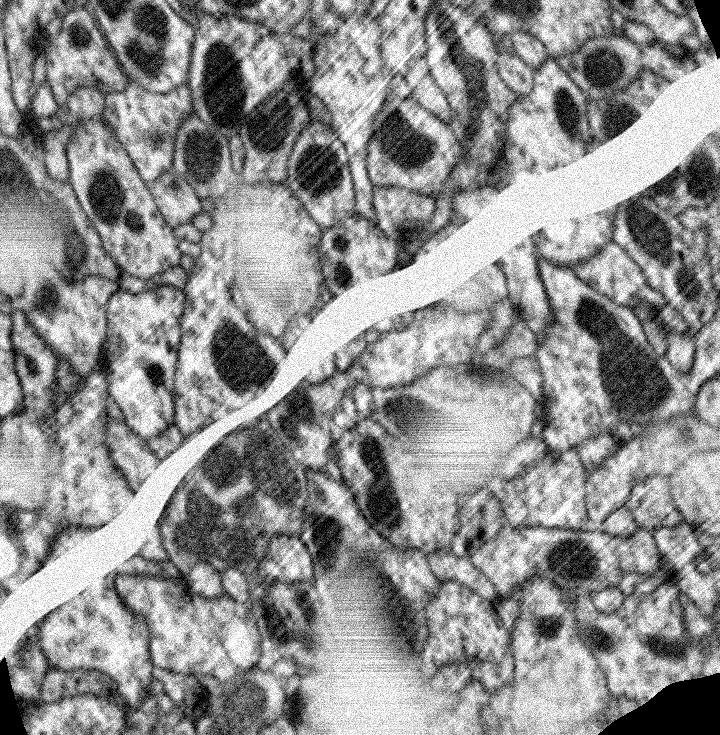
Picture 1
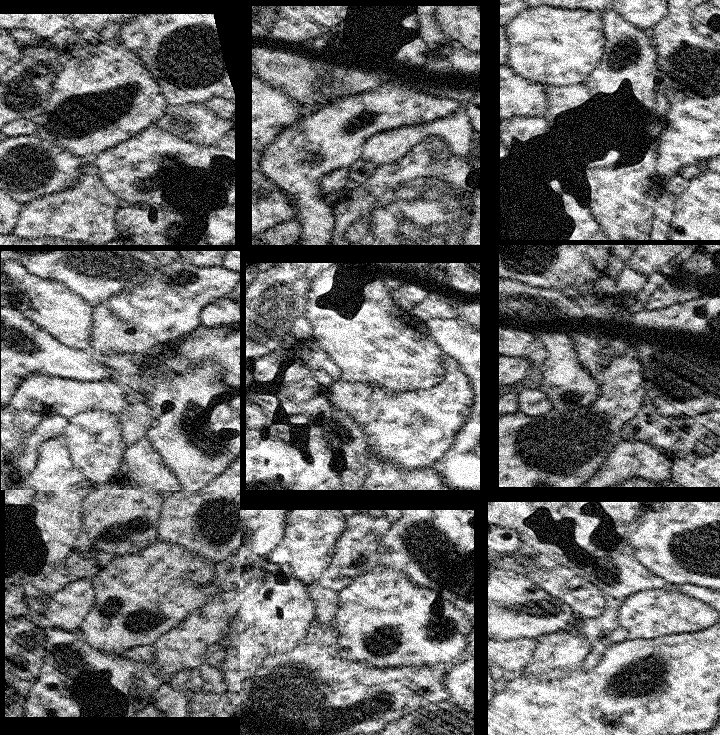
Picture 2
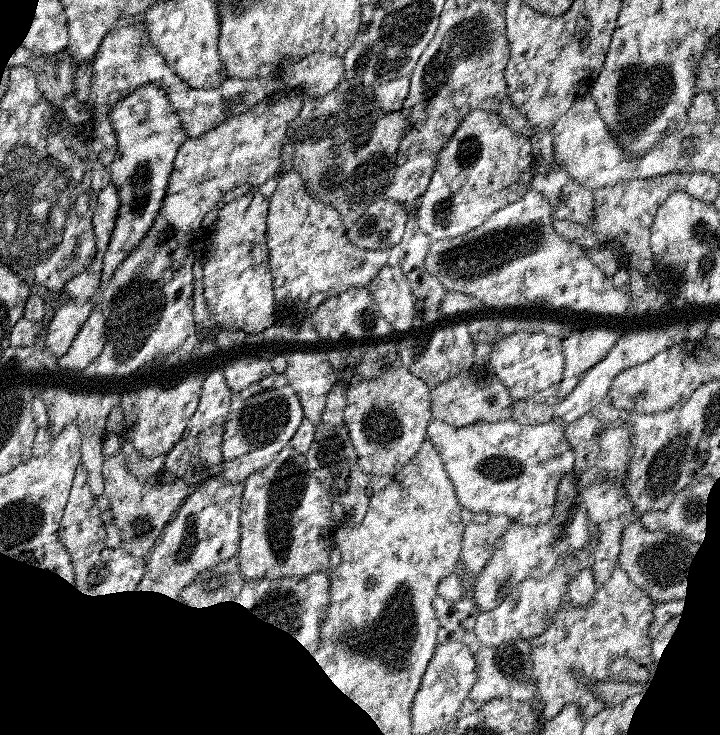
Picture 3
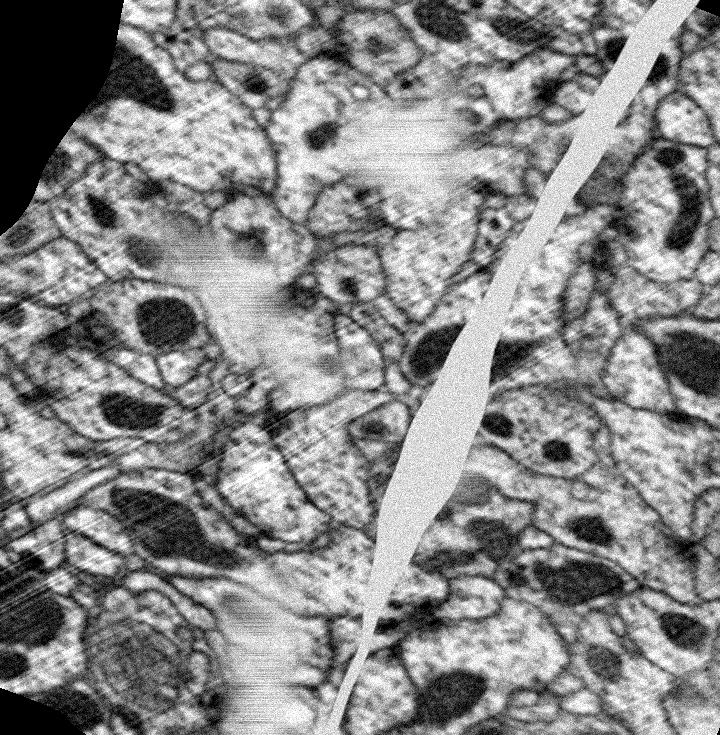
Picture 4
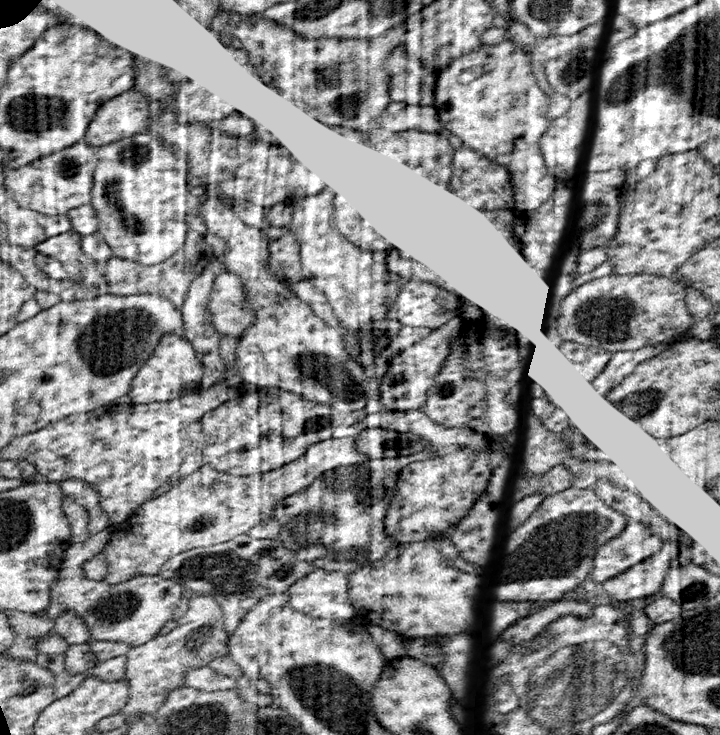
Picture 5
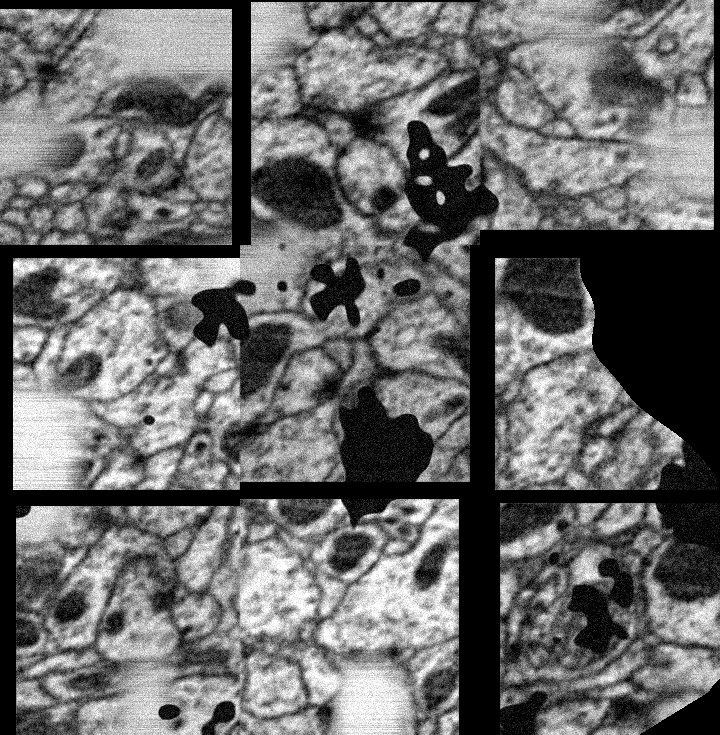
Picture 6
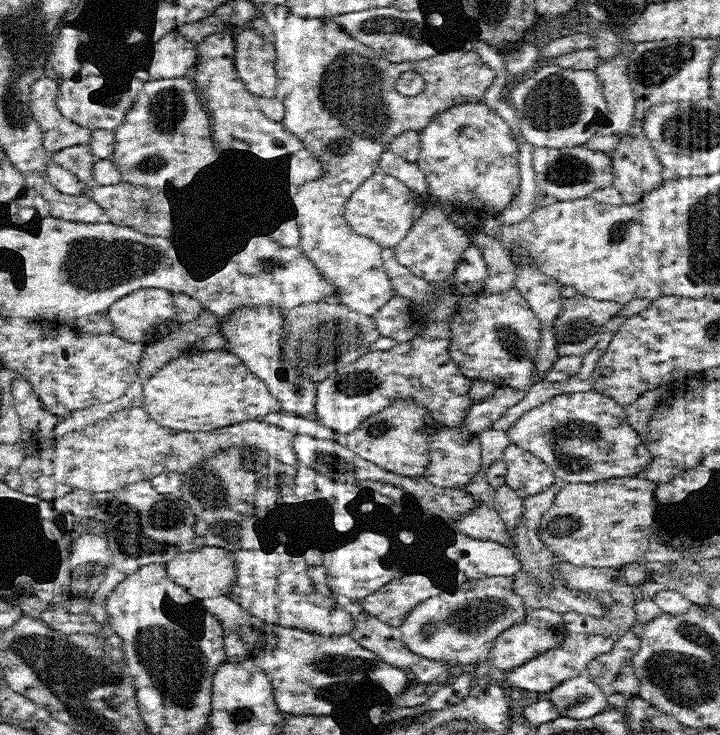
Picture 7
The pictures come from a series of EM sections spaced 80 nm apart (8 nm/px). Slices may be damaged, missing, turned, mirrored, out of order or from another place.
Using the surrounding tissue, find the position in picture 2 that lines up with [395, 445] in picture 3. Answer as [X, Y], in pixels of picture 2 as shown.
[229, 501]

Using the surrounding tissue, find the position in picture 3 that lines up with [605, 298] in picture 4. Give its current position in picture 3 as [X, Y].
[605, 231]

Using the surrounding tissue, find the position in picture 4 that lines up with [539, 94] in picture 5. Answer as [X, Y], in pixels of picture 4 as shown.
[287, 104]

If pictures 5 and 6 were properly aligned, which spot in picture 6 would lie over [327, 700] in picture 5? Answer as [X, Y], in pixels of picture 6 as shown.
[298, 200]

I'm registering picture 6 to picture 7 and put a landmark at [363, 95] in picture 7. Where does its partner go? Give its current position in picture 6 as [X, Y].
[630, 74]

